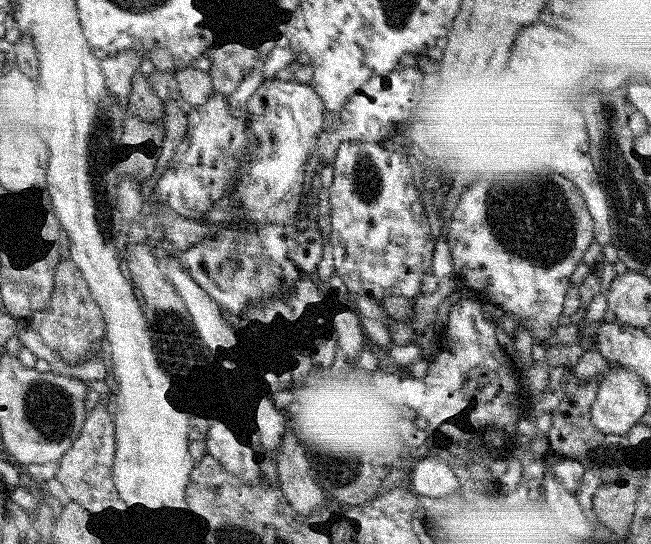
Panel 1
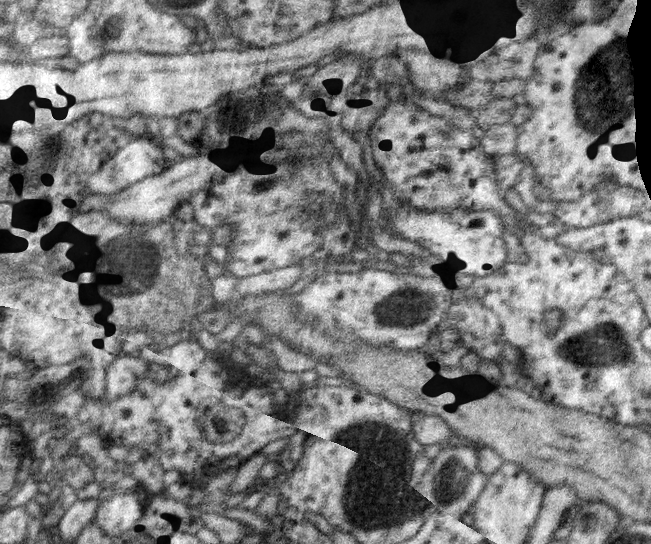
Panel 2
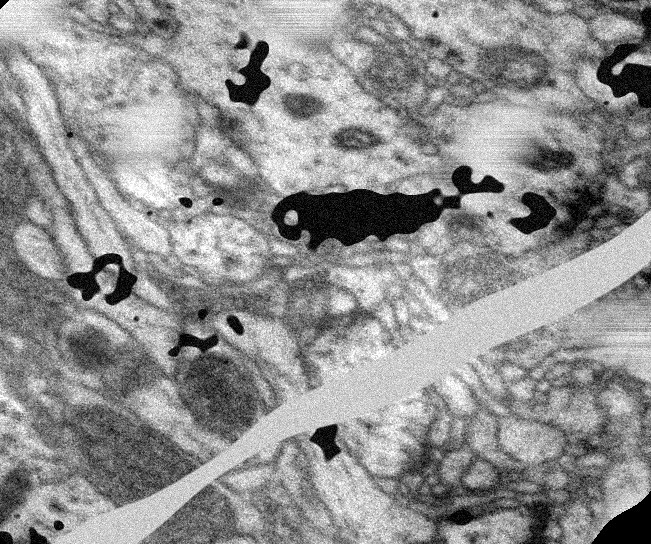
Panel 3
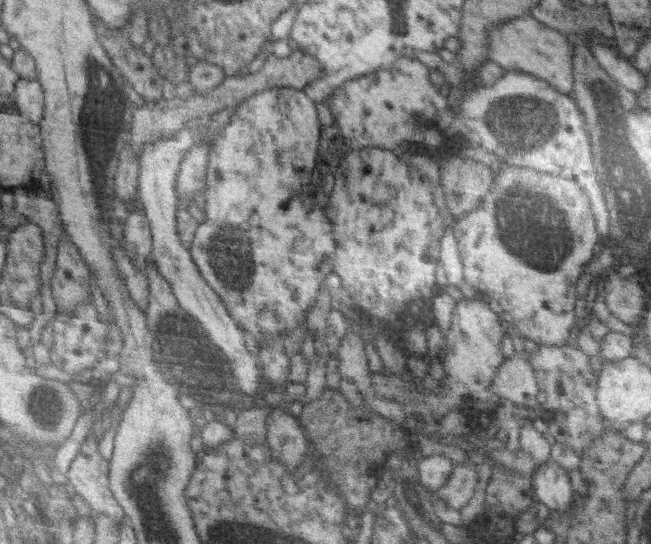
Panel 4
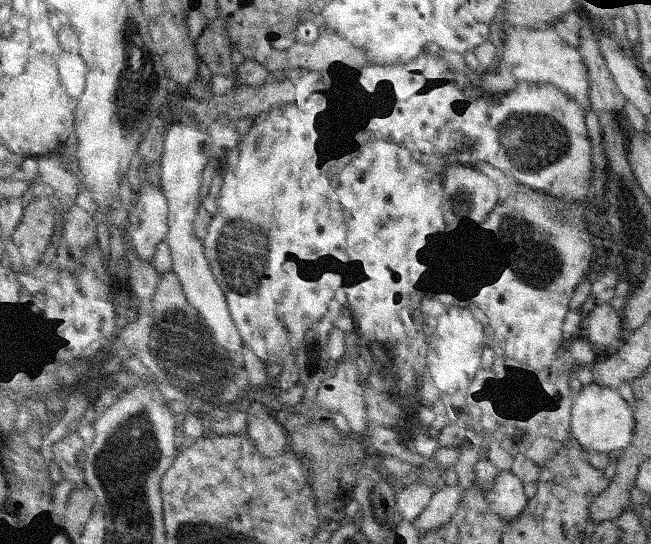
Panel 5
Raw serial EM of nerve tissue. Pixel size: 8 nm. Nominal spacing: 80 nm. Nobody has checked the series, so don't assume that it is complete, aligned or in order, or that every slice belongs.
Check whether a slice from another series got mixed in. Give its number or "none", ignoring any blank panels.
3

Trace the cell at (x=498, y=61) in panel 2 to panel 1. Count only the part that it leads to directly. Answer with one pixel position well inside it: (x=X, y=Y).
(x=119, y=69)

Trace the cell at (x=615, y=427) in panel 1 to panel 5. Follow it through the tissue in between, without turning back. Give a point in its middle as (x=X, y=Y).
(x=601, y=421)

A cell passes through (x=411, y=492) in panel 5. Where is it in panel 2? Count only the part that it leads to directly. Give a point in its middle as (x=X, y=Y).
(x=127, y=370)

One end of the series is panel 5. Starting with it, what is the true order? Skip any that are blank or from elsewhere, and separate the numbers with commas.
5, 4, 1, 2

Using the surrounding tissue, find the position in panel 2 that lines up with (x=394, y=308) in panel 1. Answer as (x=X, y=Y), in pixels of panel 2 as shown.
(x=271, y=332)

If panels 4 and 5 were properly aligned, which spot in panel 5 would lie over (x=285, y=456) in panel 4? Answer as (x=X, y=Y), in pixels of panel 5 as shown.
(x=263, y=463)

